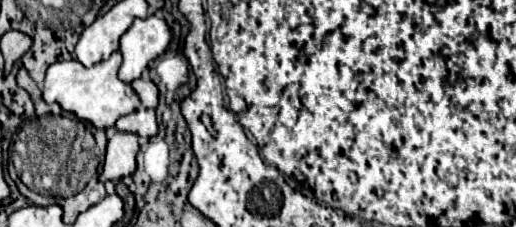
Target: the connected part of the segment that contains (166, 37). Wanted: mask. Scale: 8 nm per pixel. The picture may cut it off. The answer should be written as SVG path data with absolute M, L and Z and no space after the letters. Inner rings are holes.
M147 16L145 20L133 22L133 26L121 38L121 54L123 64L119 70L119 78L127 84L141 78L143 70L161 56L171 40L171 30L163 18Z

